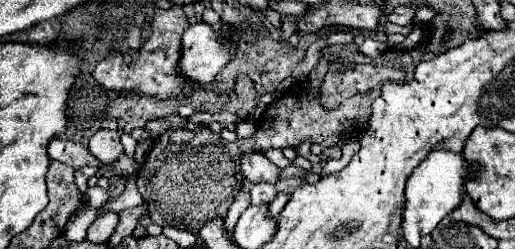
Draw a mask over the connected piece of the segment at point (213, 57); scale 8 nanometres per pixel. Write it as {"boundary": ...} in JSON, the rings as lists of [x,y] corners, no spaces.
{"boundary":[[[204,22],[190,24],[182,38],[180,76],[188,82],[210,84],[216,74],[230,62],[232,44],[222,44],[220,34]]]}

